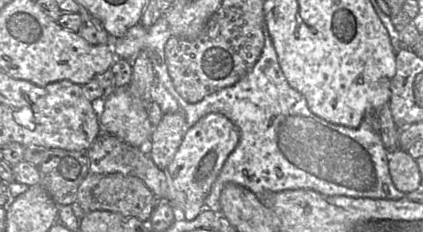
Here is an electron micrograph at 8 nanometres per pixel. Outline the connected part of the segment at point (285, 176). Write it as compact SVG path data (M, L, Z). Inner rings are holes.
M161 16L149 28L139 22L125 36L115 39L116 58L130 61L131 65L141 51L146 52L156 78L186 113L187 130L210 113L222 113L239 128L239 143L213 183L205 207L221 213L220 196L228 183L244 186L259 197L284 190L311 189L326 196L403 198L407 193L399 191L393 184L388 152L380 134L364 120L359 127L349 128L314 115L304 96L286 80L265 20L262 27L264 46L252 70L234 85L212 93L197 103L189 103L182 98L168 72L165 46L172 33L166 16Z

